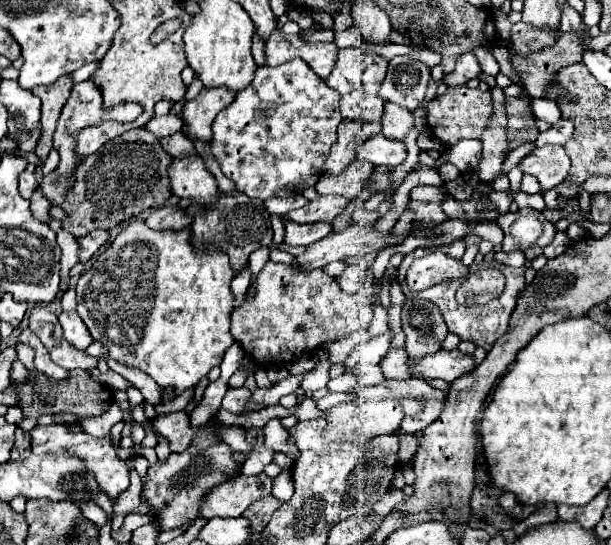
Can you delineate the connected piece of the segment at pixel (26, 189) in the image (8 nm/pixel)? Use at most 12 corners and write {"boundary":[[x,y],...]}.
{"boundary":[[24,171],[18,177],[20,195],[30,199],[38,189],[38,177]]}

